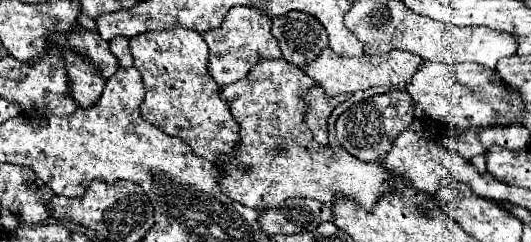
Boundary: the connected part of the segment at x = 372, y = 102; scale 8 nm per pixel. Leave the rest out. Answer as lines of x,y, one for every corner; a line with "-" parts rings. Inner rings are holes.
393,89
389,93
381,93
365,101
353,103
345,113
341,113
341,117
335,123
337,141
357,159
375,161
377,157
385,155
391,149
395,137
401,135
411,125
413,119
415,119
415,103
411,95
407,91

